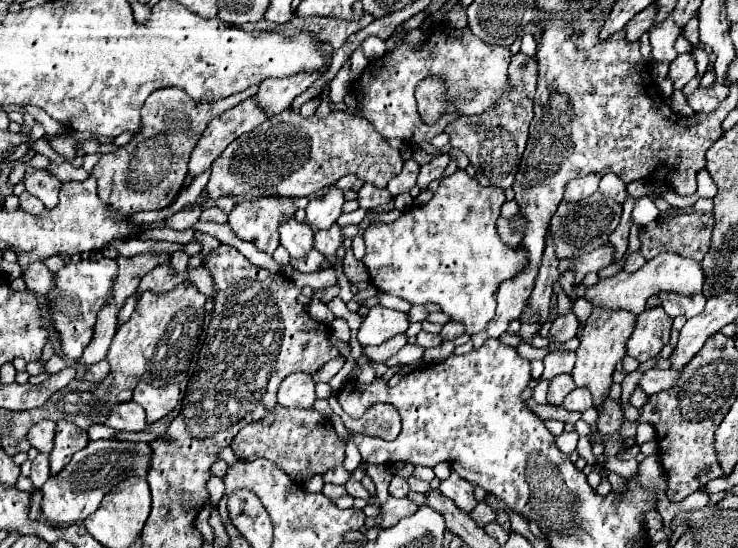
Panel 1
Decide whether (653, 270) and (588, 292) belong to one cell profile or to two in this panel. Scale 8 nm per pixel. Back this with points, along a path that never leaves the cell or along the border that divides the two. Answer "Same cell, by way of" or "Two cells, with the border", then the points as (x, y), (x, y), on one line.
Same cell, by way of (620, 290)

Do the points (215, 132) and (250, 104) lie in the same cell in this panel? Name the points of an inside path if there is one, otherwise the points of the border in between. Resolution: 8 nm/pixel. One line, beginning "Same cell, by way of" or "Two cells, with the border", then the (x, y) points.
Same cell, by way of (237, 121)

